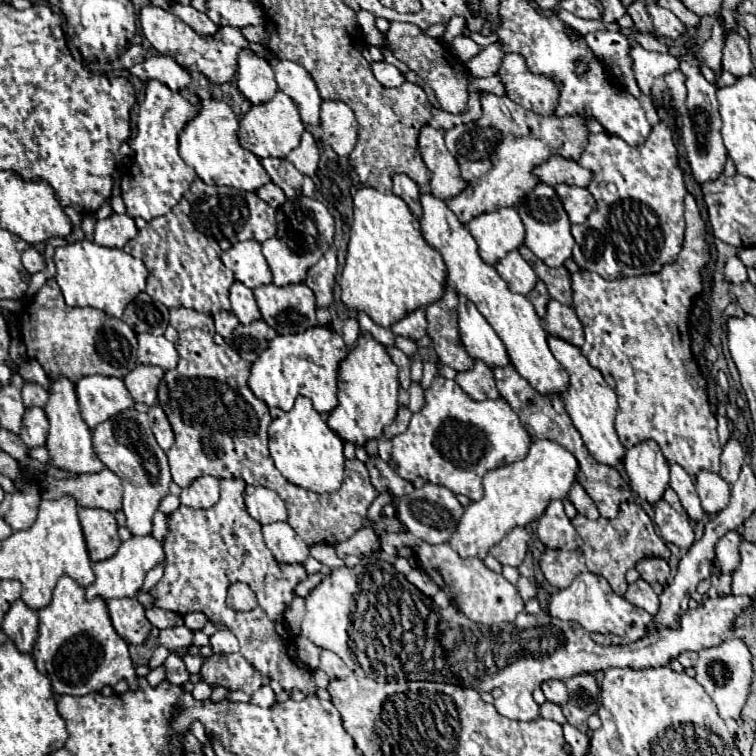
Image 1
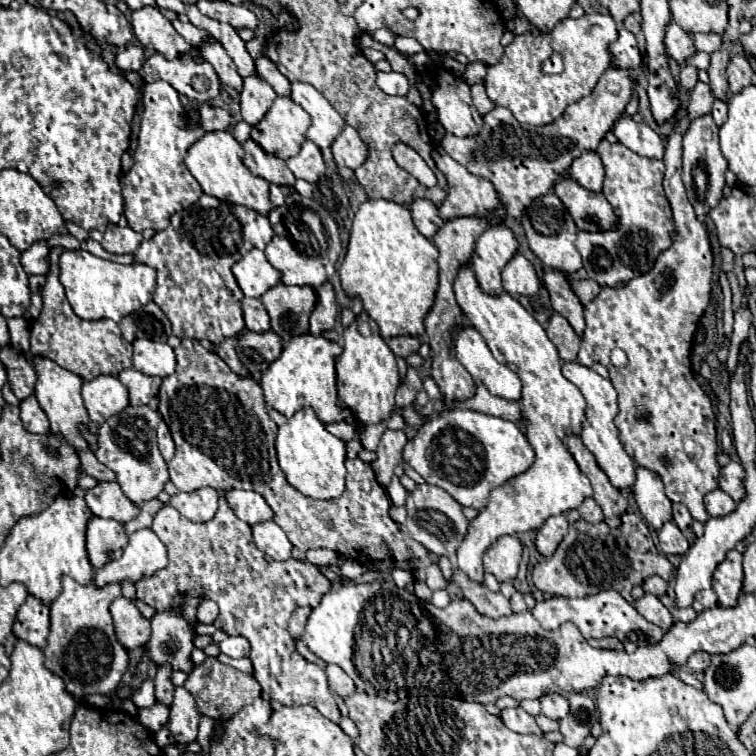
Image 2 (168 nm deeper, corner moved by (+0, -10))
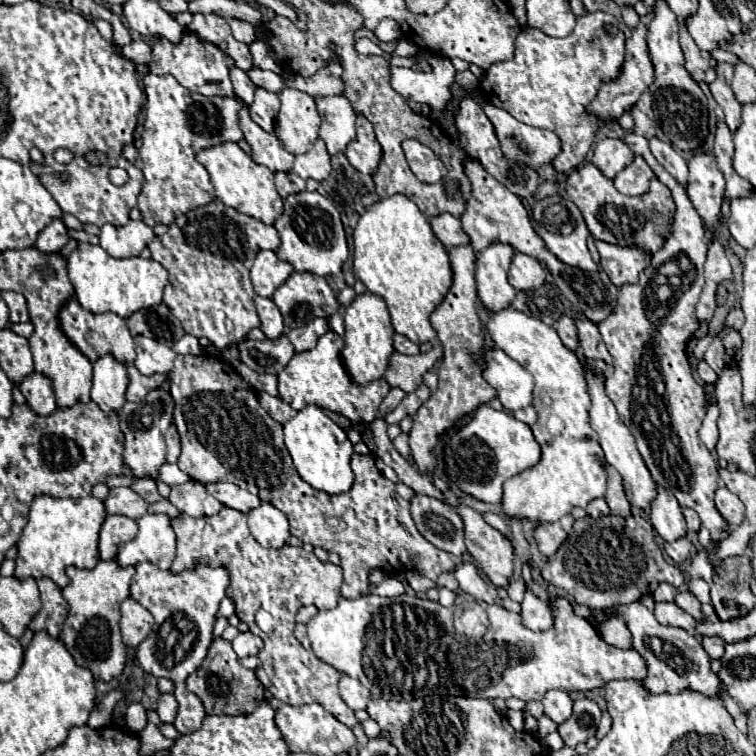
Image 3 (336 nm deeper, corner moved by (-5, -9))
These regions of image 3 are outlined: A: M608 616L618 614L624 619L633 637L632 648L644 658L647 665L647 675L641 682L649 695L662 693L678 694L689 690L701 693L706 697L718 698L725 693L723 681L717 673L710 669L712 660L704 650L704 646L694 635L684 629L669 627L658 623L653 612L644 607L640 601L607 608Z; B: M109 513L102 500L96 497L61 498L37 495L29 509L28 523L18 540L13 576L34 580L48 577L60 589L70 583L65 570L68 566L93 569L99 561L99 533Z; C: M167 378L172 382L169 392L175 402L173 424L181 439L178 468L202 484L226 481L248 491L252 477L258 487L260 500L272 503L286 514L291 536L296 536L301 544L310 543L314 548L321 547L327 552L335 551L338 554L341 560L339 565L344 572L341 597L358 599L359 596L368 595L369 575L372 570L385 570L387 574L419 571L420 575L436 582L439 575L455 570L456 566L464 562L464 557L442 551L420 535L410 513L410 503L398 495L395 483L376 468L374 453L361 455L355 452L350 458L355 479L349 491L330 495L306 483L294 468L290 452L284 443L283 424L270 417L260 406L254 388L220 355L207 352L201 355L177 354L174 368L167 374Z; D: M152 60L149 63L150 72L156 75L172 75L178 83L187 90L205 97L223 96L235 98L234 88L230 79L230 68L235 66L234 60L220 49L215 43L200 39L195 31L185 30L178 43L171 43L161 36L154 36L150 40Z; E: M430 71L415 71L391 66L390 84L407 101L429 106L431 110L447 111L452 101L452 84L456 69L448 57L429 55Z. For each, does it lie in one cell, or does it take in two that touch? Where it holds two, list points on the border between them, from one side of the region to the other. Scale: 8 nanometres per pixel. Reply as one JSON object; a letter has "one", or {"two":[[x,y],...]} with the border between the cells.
{"A":"one","B":"one","C":"one","D":"one","E":"one"}

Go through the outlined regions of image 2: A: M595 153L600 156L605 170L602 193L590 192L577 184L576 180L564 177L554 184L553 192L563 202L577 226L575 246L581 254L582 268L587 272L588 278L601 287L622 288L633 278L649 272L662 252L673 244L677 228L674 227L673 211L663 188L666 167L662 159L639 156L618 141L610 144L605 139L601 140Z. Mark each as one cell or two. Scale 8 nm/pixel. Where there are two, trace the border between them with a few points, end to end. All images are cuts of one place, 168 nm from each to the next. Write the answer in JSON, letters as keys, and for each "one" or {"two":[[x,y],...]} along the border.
{"A":{"two":[[602,193],[602,196],[613,210],[616,223],[609,229],[578,231]]}}

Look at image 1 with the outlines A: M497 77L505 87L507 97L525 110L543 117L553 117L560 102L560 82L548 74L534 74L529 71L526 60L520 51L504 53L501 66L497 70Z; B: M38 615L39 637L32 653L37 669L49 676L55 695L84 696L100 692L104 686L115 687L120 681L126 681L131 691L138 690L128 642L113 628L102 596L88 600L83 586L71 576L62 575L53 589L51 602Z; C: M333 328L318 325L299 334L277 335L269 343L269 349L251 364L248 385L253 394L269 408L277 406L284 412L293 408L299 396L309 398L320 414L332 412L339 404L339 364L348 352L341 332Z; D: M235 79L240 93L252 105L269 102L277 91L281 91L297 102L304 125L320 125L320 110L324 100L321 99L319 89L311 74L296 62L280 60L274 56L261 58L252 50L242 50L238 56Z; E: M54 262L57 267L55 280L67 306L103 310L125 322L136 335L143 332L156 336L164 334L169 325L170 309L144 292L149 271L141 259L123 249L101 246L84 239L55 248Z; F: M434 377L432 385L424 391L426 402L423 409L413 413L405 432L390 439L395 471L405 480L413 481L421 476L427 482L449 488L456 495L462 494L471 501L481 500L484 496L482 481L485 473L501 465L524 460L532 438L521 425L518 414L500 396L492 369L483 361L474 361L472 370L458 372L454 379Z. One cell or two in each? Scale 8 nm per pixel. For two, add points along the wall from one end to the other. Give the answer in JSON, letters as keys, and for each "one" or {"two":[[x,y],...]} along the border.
{"A":"one","B":"one","C":"one","D":{"two":[[268,58],[268,64],[273,72],[278,90]]},"E":{"two":[[143,291],[124,308],[120,318]]},"F":{"two":[[454,379],[472,399],[480,401],[483,399],[501,398]]}}

